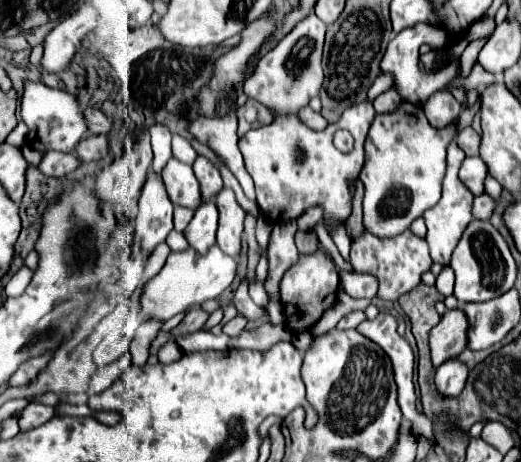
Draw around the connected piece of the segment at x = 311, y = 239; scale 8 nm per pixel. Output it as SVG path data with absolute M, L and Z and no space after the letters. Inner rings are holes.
M313 231L309 233L297 233L295 235L295 245L301 255L305 253L315 253L317 251L317 235Z

